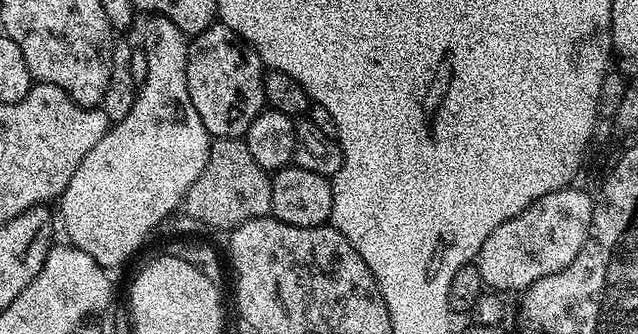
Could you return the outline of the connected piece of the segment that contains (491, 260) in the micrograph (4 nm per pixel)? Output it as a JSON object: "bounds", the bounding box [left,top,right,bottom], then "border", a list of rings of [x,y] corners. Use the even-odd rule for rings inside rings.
{"bounds":[474,185,593,293],"border":[[[569,185],[561,191],[546,193],[546,197],[538,197],[518,217],[498,225],[486,237],[486,245],[482,245],[474,260],[485,288],[497,293],[520,293],[534,281],[566,269],[586,241],[593,206],[593,196],[579,191],[576,185]]]}

